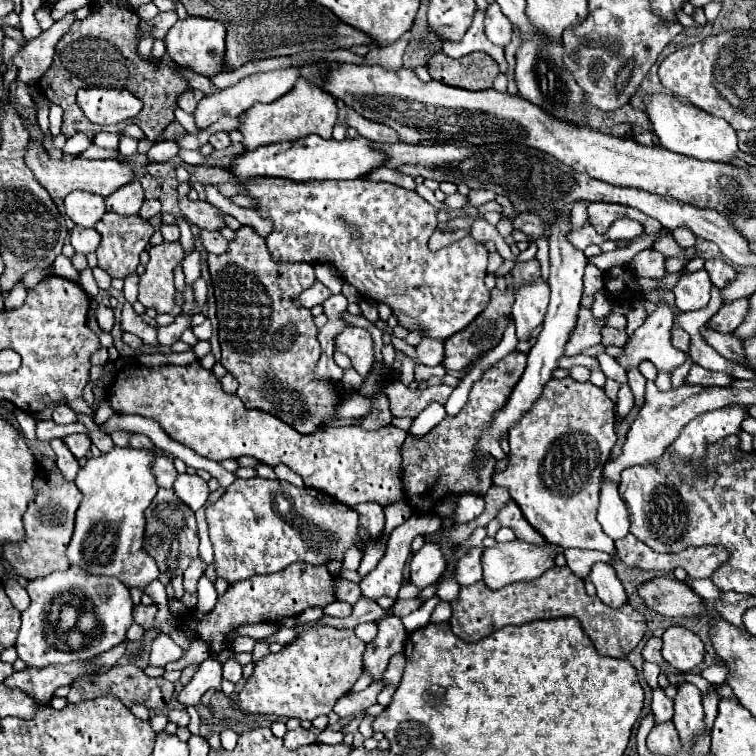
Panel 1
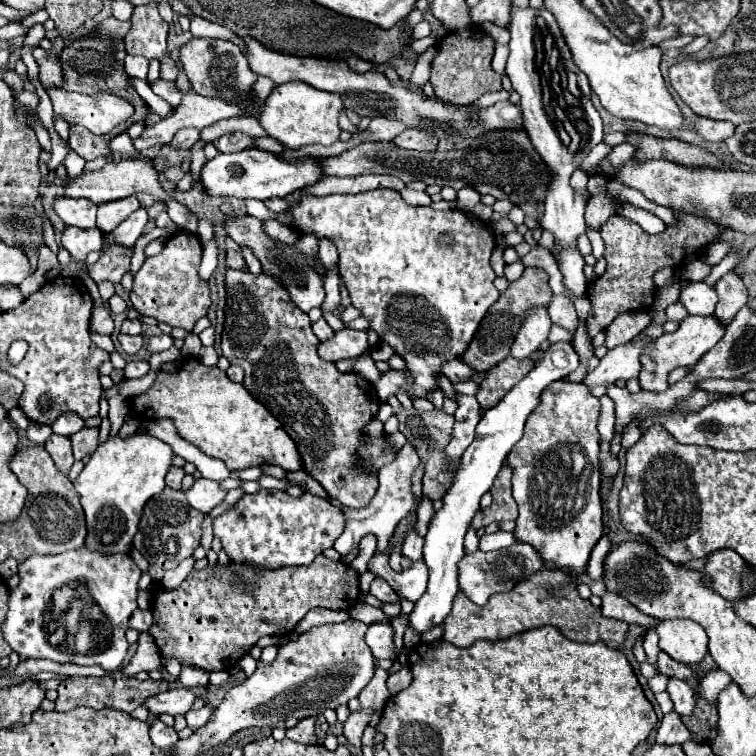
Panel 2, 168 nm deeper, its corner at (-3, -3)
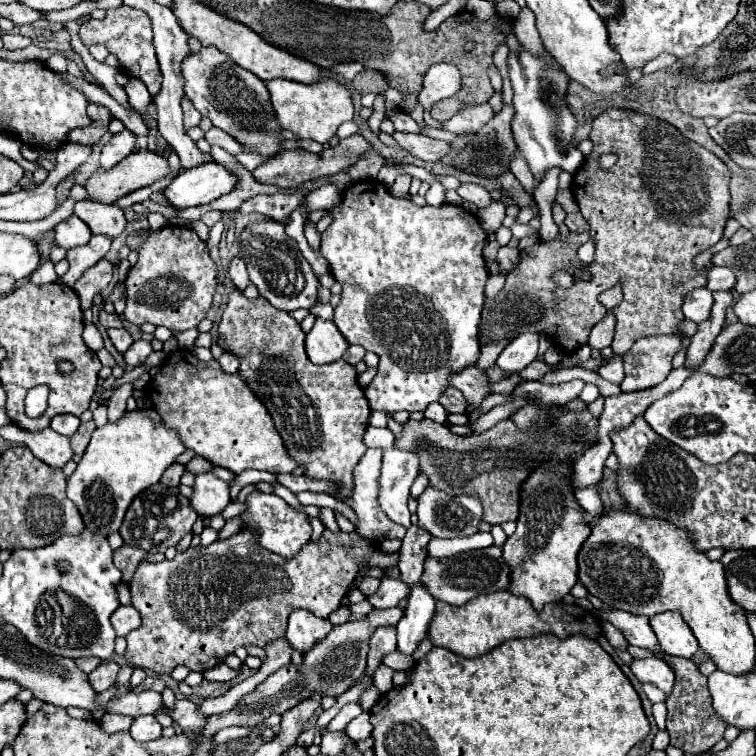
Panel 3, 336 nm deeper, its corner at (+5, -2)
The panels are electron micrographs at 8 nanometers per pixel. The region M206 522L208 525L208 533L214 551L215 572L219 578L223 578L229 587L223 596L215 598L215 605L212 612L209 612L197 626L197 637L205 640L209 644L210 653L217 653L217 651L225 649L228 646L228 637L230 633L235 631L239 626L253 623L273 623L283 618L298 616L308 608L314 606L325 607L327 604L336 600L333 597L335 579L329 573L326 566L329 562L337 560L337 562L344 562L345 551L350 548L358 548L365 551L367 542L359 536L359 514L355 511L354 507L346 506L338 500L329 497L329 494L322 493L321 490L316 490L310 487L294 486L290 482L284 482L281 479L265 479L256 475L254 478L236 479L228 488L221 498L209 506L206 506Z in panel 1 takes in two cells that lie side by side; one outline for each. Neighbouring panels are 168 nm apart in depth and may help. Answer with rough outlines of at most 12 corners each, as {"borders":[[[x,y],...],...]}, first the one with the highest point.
{"borders":[[[236,479],[206,506],[227,584],[365,551],[359,514]],[[294,563],[230,584],[197,626],[210,653],[241,625],[327,606],[326,565]]]}

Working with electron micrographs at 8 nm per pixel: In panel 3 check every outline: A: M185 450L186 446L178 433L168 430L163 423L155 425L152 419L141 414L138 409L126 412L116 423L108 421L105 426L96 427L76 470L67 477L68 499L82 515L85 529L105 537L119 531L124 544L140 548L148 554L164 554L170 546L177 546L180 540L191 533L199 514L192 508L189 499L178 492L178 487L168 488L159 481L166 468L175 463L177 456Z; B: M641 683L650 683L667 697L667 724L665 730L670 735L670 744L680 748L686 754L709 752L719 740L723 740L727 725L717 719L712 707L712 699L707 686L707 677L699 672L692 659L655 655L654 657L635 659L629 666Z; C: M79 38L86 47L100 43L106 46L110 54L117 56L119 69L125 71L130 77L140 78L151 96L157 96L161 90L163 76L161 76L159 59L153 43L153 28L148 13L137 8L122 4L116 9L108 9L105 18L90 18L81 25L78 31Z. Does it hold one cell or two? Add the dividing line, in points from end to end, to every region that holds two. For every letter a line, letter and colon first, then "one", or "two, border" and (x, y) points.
A: two, border (158, 482), (144, 489), (129, 504), (119, 530)
B: two, border (659, 656), (674, 675), (674, 683), (668, 697)
C: one

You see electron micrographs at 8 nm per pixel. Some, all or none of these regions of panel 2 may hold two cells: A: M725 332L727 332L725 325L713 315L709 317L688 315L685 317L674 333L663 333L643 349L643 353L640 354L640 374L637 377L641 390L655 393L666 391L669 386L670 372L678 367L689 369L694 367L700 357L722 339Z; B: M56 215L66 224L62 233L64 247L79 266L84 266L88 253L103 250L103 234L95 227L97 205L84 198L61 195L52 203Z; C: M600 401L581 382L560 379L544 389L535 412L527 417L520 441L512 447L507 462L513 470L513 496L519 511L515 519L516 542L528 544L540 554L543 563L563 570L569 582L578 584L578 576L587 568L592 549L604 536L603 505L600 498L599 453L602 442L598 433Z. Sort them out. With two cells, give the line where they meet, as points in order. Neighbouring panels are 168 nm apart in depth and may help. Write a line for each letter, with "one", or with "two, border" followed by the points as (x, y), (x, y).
A: one
B: two, border (66, 226), (72, 225), (81, 228), (94, 226)
C: one

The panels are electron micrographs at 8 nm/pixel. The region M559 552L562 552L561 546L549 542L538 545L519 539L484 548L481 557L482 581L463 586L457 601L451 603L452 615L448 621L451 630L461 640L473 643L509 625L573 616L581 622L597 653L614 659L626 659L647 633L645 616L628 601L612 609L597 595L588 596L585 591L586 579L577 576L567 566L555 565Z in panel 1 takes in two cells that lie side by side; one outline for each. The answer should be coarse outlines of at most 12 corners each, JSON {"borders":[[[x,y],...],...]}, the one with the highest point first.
{"borders":[[[515,539],[484,548],[482,582],[537,580],[561,546]],[[567,566],[498,590],[461,588],[448,622],[473,643],[573,616],[597,653],[626,659],[647,633]]]}

